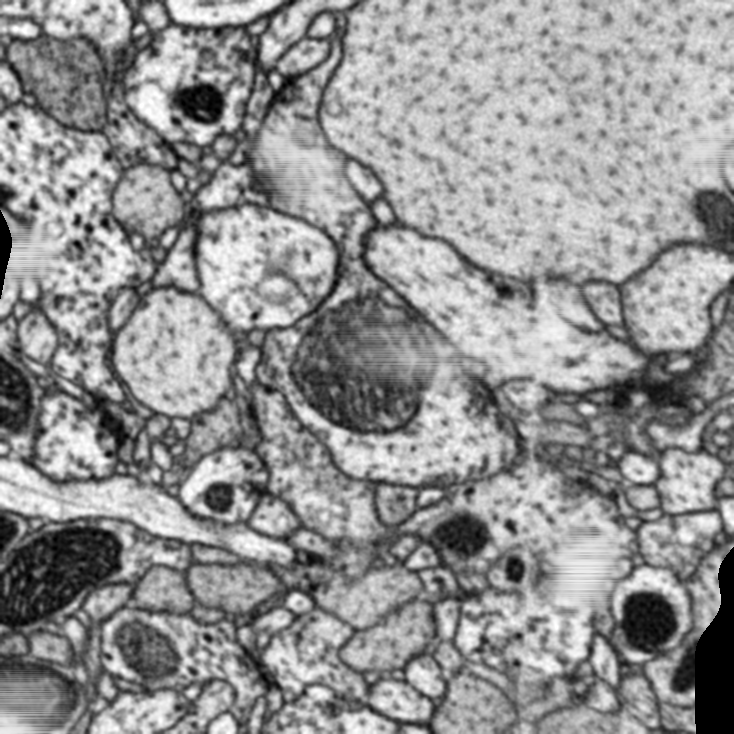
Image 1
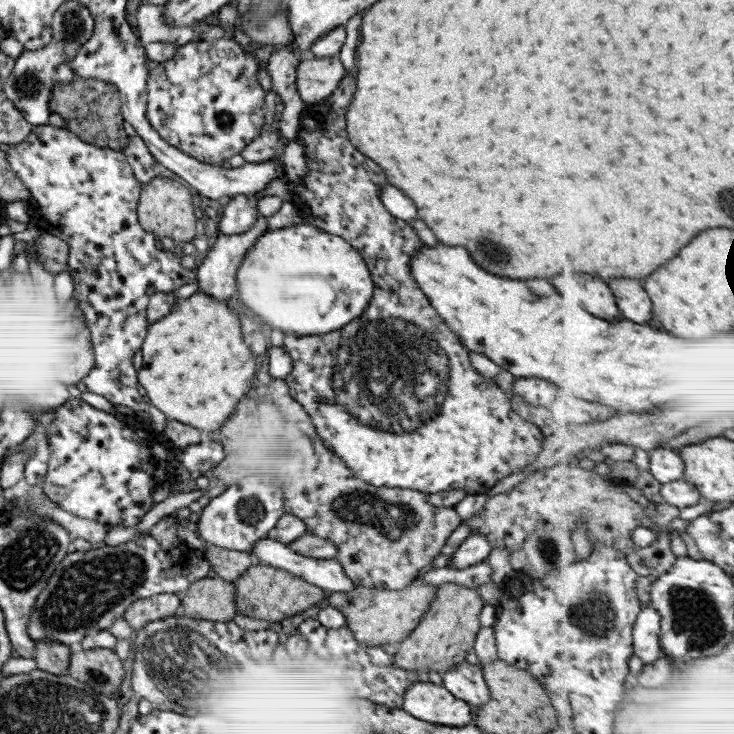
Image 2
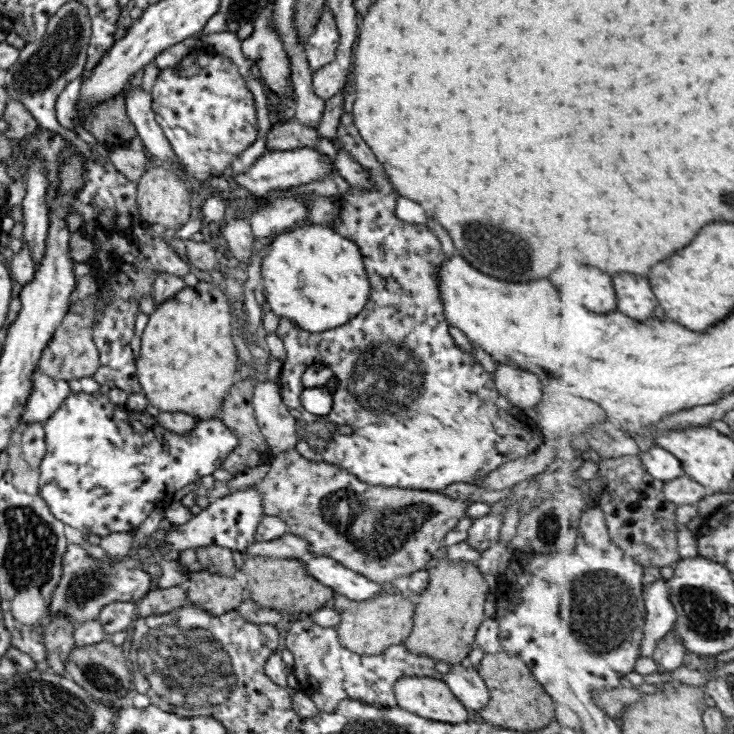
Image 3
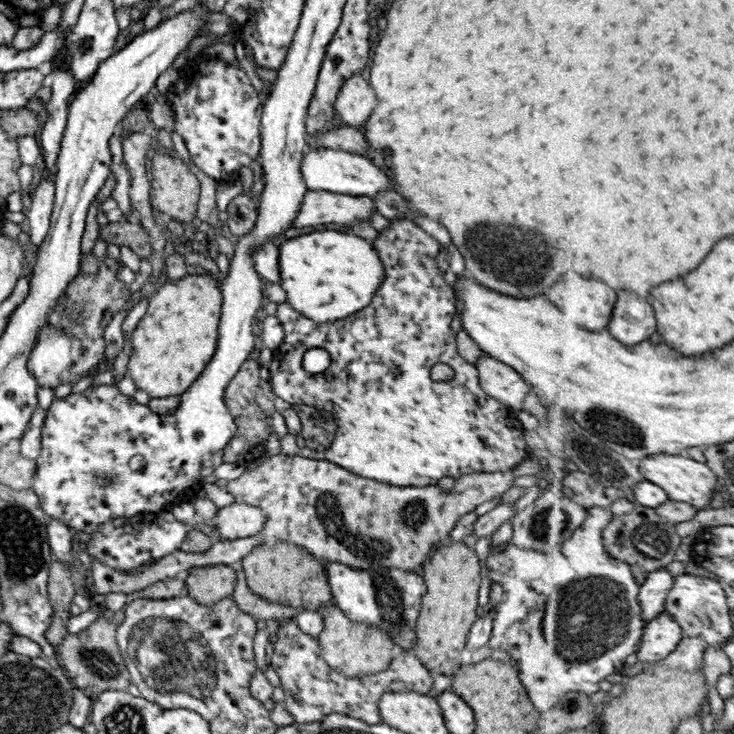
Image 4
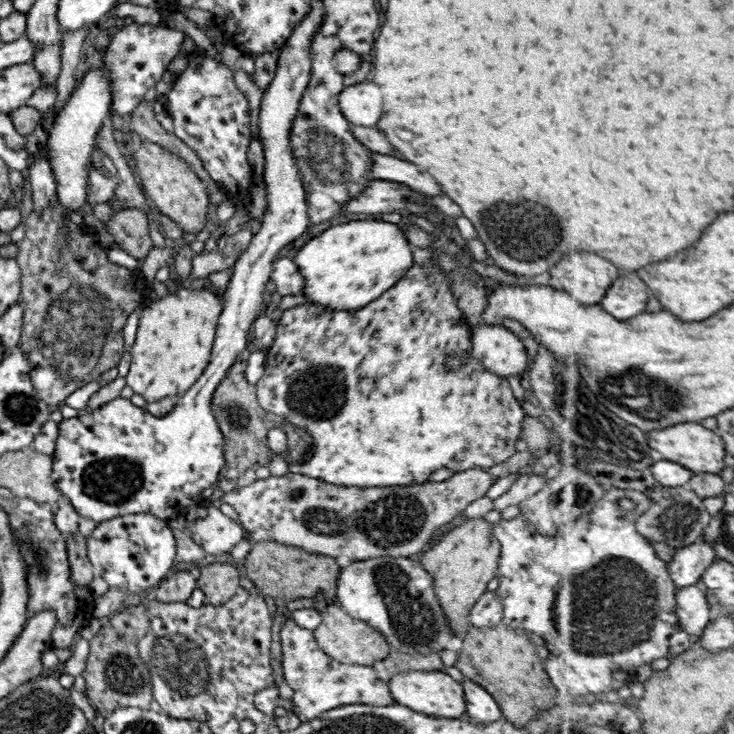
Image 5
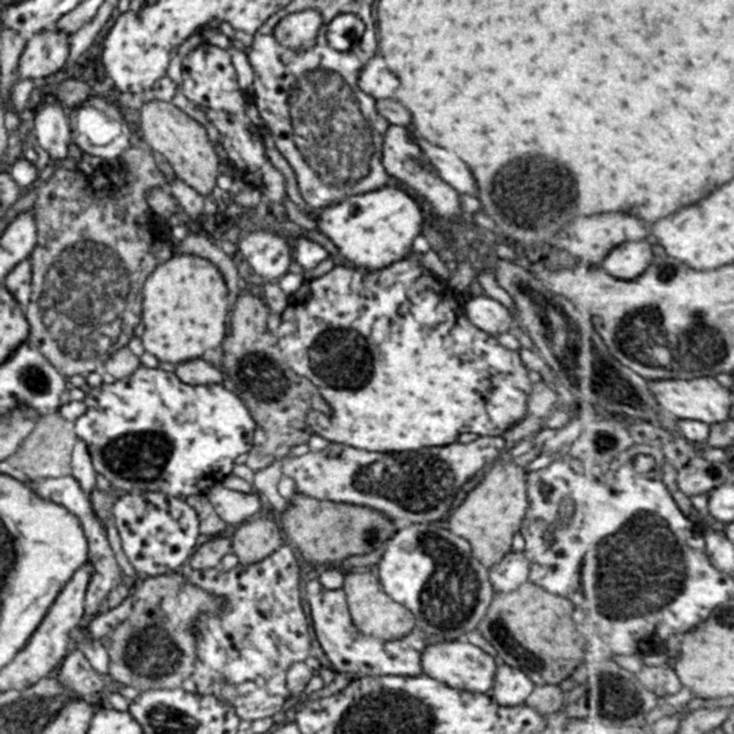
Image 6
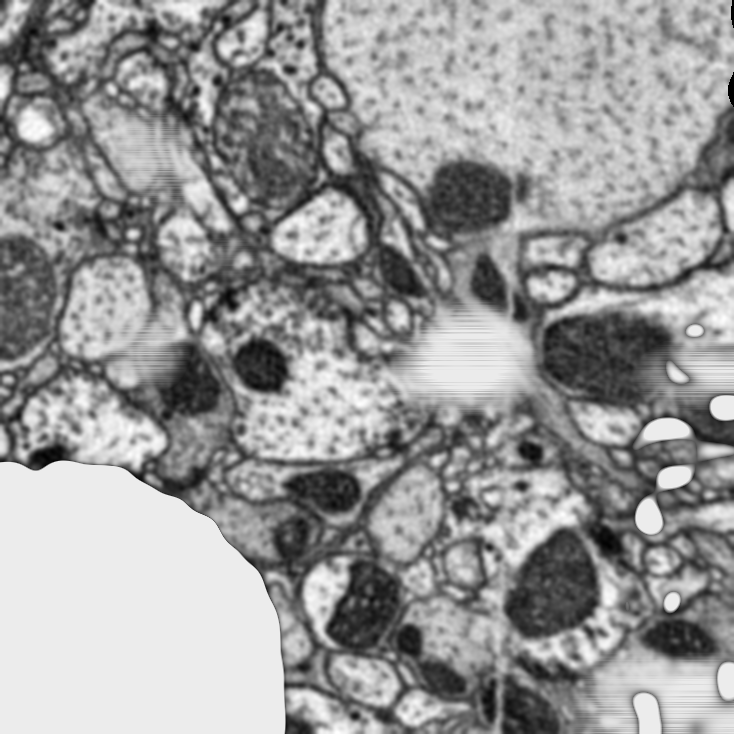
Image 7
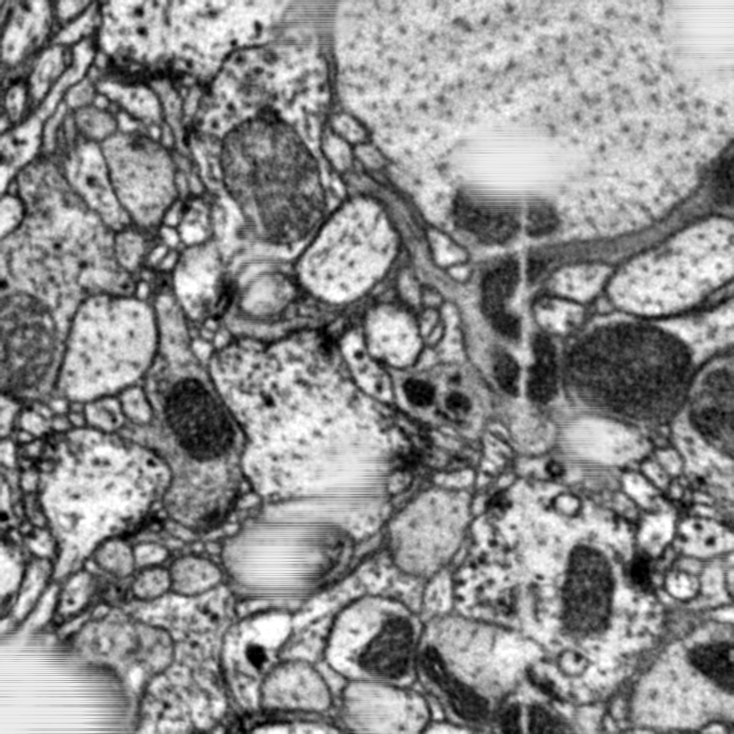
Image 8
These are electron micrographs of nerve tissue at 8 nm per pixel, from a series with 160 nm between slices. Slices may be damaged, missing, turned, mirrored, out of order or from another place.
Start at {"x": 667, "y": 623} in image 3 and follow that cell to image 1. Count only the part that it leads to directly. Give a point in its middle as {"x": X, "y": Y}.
{"x": 609, "y": 666}

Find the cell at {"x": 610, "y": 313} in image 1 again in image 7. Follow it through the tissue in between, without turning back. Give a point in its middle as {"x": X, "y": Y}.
{"x": 554, "y": 287}

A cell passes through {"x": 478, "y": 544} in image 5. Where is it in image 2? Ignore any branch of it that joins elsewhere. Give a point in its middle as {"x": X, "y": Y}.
{"x": 444, "y": 635}

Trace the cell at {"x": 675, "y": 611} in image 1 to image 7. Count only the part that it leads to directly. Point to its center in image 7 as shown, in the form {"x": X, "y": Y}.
{"x": 661, "y": 560}

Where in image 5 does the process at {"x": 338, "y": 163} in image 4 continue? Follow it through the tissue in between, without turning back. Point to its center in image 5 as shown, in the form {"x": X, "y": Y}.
{"x": 388, "y": 168}

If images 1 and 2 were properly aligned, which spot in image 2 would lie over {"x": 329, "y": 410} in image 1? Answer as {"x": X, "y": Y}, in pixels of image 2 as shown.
{"x": 360, "y": 421}

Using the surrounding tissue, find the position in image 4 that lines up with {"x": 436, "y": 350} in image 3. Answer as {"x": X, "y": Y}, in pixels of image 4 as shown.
{"x": 434, "y": 352}

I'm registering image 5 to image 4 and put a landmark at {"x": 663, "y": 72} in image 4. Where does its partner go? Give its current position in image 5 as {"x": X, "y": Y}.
{"x": 628, "y": 78}

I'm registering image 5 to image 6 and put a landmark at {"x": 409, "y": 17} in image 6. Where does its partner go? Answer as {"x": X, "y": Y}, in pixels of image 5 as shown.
{"x": 410, "y": 54}

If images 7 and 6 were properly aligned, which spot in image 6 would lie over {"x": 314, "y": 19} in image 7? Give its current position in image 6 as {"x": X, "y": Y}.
{"x": 374, "y": 7}

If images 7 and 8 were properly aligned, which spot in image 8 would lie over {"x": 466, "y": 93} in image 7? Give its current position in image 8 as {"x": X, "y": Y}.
{"x": 473, "y": 124}

